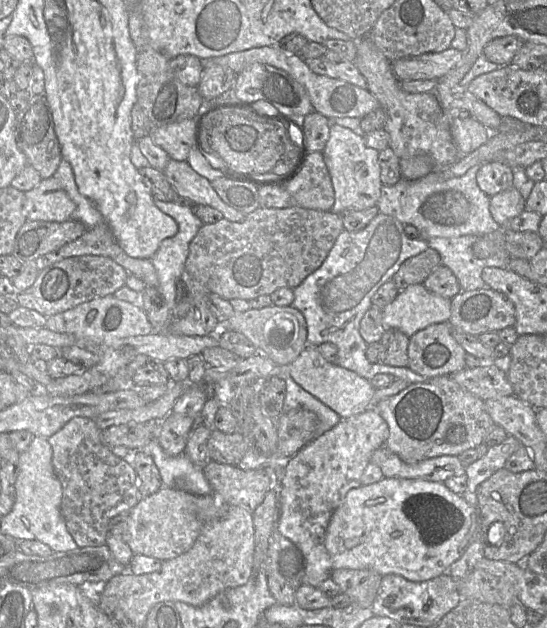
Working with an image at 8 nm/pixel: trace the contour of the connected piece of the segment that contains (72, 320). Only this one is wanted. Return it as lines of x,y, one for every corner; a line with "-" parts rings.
113,295
96,298
73,309
48,317
46,325
51,331
72,334
77,345
99,355
96,370
109,376
117,376
119,371
138,355
132,348
113,348
113,342
120,338
148,335
155,330
141,304
119,300

